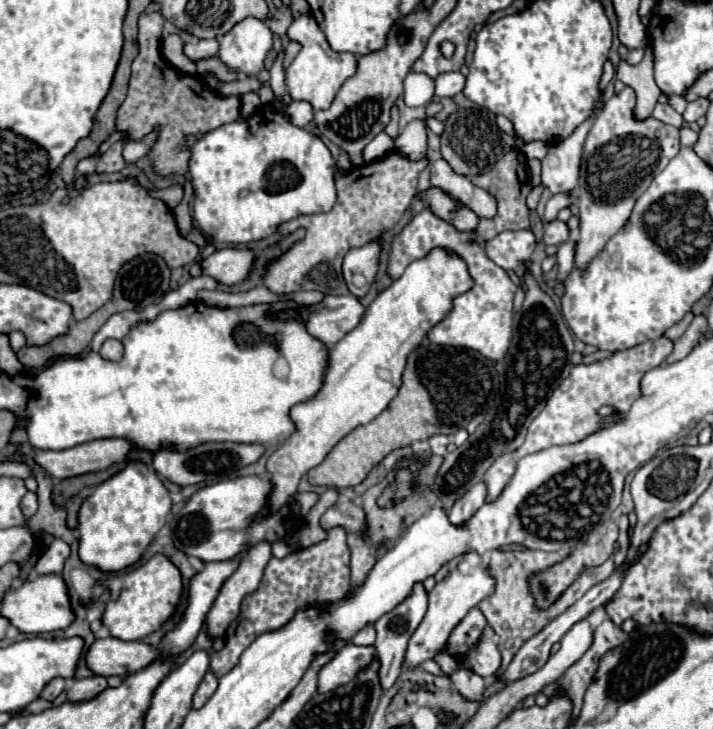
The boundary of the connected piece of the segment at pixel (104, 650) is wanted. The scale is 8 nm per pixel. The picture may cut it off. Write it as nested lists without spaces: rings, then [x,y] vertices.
[[[106,637],[106,639],[96,639],[88,647],[84,663],[96,675],[124,677],[126,673],[144,669],[158,655],[160,651],[156,647],[150,647],[142,641],[120,641],[116,637]]]

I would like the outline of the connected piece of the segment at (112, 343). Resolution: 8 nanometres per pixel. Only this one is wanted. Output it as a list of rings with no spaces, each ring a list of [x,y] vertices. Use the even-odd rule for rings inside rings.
[[[106,339],[104,345],[100,347],[100,355],[108,361],[120,361],[122,351],[124,351],[124,347],[122,347],[122,341],[118,341],[118,339]]]

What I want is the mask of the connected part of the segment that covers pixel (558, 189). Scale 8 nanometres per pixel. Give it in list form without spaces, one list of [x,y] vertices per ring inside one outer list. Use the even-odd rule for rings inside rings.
[[[592,117],[580,123],[576,131],[558,145],[550,145],[548,155],[541,160],[541,183],[552,195],[574,191],[580,173],[580,155],[584,139],[592,127]]]

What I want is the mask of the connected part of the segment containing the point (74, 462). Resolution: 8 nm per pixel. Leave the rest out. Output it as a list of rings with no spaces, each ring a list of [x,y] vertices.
[[[124,439],[82,443],[64,451],[36,451],[34,461],[52,477],[68,479],[84,473],[98,473],[112,463],[122,463],[134,445]]]

